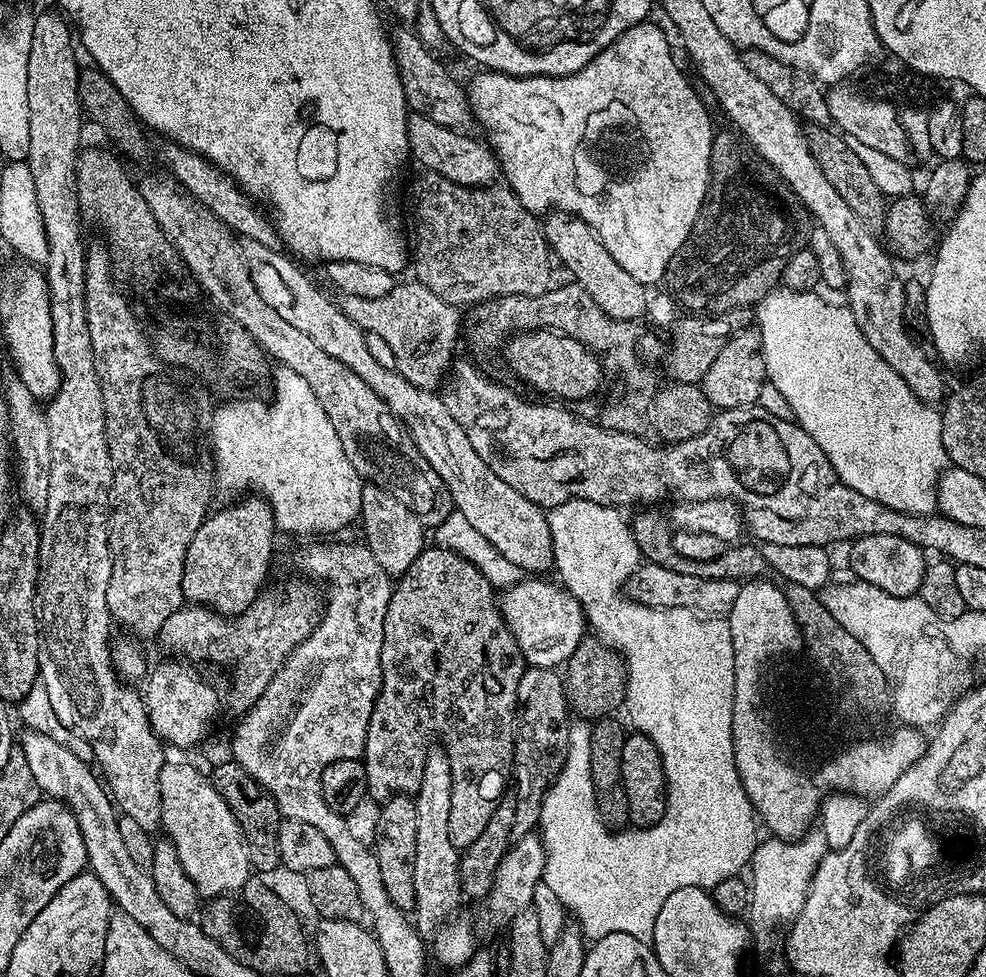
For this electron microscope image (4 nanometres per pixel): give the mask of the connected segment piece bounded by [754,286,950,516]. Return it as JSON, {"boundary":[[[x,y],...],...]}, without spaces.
{"boundary":[[[780,286],[766,293],[760,299],[759,304],[755,305],[754,324],[762,338],[767,383],[778,386],[782,398],[786,398],[786,402],[790,402],[790,410],[795,423],[799,424],[802,430],[806,430],[806,434],[810,434],[810,438],[814,438],[814,442],[818,442],[818,446],[822,446],[822,454],[826,454],[830,466],[838,474],[842,483],[850,486],[850,490],[858,490],[858,494],[886,506],[890,510],[898,510],[915,516],[933,515],[937,511],[936,482],[940,479],[940,473],[945,471],[950,464],[947,452],[943,448],[941,413],[933,405],[925,404],[923,400],[919,400],[910,390],[910,386],[906,386],[906,382],[902,382],[900,375],[881,358],[878,350],[874,350],[874,346],[870,346],[870,342],[866,342],[866,338],[862,334],[862,330],[858,330],[858,322],[854,322],[854,314],[849,308],[843,303],[831,304],[830,301],[823,300],[822,297],[816,295],[815,291],[796,291]]]}

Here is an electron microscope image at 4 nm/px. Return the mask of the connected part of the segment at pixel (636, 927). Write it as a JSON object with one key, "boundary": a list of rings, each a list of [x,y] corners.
{"boundary":[[[567,500],[557,508],[547,509],[548,525],[552,534],[552,549],[554,550],[554,572],[557,572],[559,583],[582,605],[587,623],[594,631],[595,639],[615,648],[624,657],[624,664],[628,668],[628,689],[624,695],[627,711],[636,712],[635,727],[645,732],[658,746],[658,754],[662,758],[664,777],[668,783],[668,805],[666,814],[653,828],[633,827],[628,830],[613,830],[600,819],[600,813],[594,807],[591,795],[580,796],[580,776],[582,780],[582,764],[576,761],[576,752],[568,751],[566,762],[558,774],[558,778],[552,783],[548,793],[544,795],[544,805],[540,811],[538,825],[539,835],[544,841],[546,853],[546,866],[542,883],[550,886],[558,898],[562,898],[565,908],[574,917],[575,923],[589,941],[595,942],[606,938],[606,934],[630,934],[634,938],[647,941],[655,928],[655,919],[658,918],[658,910],[662,910],[662,902],[674,894],[674,890],[682,890],[682,886],[698,886],[699,888],[712,889],[715,884],[722,882],[722,878],[740,876],[751,865],[752,853],[758,845],[756,838],[756,824],[758,828],[758,816],[754,811],[750,798],[740,781],[738,766],[734,762],[734,742],[732,741],[732,703],[734,702],[734,642],[730,638],[730,626],[727,619],[709,618],[707,615],[694,612],[690,608],[651,608],[645,604],[637,604],[635,600],[622,594],[612,584],[596,584],[596,564],[616,564],[620,560],[620,544],[635,545],[636,539],[632,533],[629,521],[624,520],[625,513],[619,508],[611,508],[598,502],[589,500]]]}

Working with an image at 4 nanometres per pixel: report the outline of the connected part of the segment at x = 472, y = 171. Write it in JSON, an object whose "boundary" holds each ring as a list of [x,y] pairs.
{"boundary":[[[409,113],[407,120],[409,153],[418,160],[427,171],[436,172],[447,180],[468,187],[487,187],[499,177],[499,159],[485,144],[468,137],[468,134],[456,132],[452,128],[439,126],[425,115]]]}

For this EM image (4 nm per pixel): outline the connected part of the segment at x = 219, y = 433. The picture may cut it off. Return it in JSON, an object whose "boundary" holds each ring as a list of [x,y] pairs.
{"boundary":[[[283,366],[277,367],[275,372],[276,393],[273,394],[272,401],[269,404],[263,404],[260,400],[232,400],[229,404],[222,405],[217,412],[215,409],[215,412],[211,415],[210,451],[216,465],[217,485],[221,489],[224,487],[228,492],[240,492],[236,494],[249,492],[264,497],[265,502],[272,507],[274,522],[281,533],[283,531],[293,532],[296,536],[304,536],[307,532],[336,532],[339,528],[346,527],[347,524],[357,523],[360,520],[360,507],[362,506],[362,490],[364,489],[364,484],[359,474],[354,470],[350,458],[346,458],[346,450],[342,450],[342,442],[338,438],[338,434],[334,430],[330,418],[326,414],[326,410],[322,410],[322,402],[318,402],[314,390],[310,390],[310,386],[306,383],[306,378],[302,378],[302,374],[294,374],[294,370]]]}

